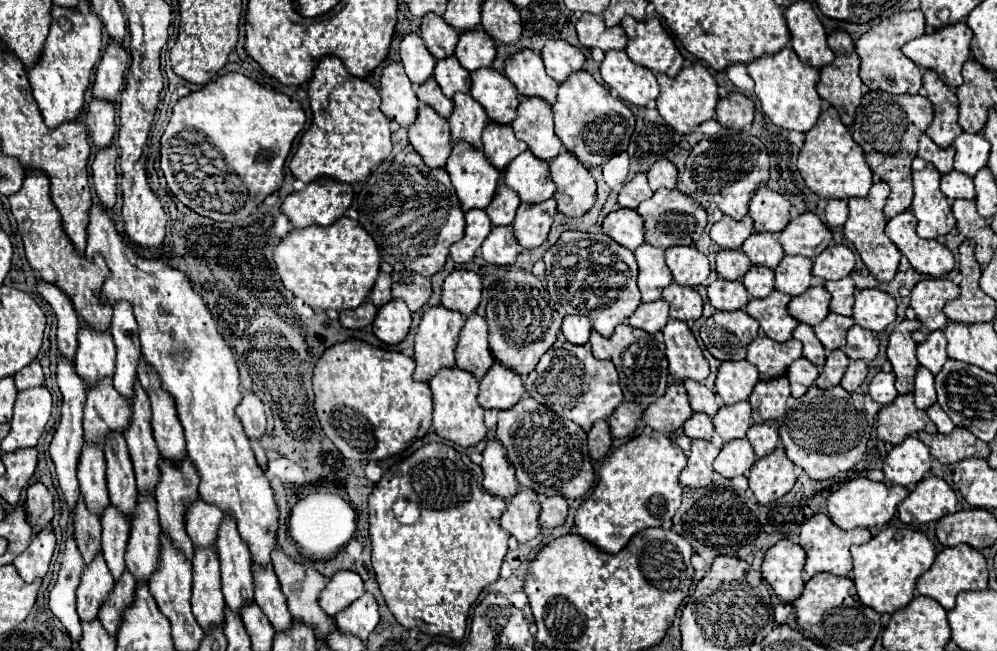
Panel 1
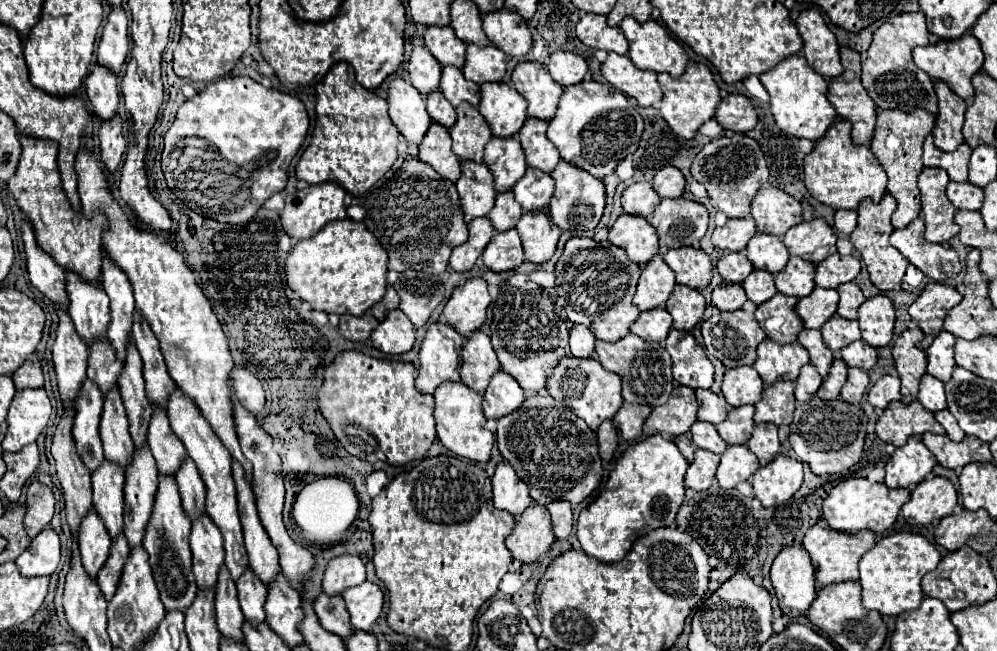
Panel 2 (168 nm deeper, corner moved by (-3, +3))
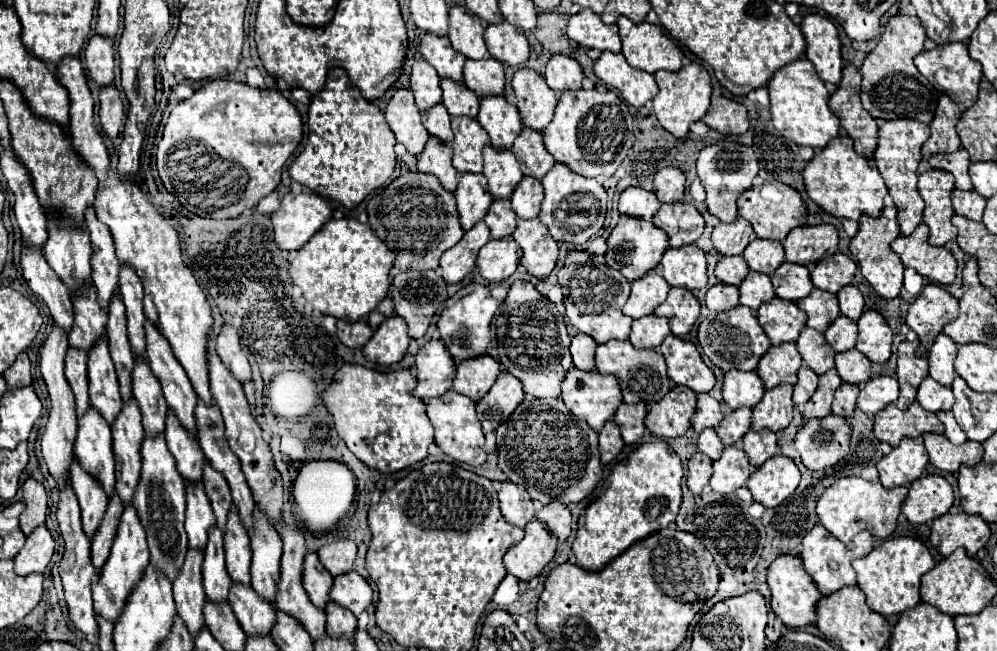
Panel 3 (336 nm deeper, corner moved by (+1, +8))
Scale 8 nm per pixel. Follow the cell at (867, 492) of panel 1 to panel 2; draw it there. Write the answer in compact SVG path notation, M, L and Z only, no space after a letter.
M847 478L841 480L823 502L823 518L831 528L841 532L857 532L869 528L873 532L887 530L901 510L901 506L909 500L907 488L887 488L885 484L869 482L867 478Z

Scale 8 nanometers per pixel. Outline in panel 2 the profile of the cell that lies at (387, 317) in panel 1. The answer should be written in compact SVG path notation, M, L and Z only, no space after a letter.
M391 310L371 332L371 342L385 354L403 354L415 344L415 326L403 312Z

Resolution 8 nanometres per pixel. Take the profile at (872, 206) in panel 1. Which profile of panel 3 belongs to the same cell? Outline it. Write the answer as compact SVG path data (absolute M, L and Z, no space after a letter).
M885 207L885 211L877 217L871 219L867 215L861 217L859 221L859 231L857 235L851 239L849 251L853 253L853 257L857 259L863 277L871 283L871 287L883 297L883 299L895 299L901 293L903 287L903 263L899 261L899 255L895 255L891 251L891 241L899 237L899 223L897 223L897 209L895 207Z

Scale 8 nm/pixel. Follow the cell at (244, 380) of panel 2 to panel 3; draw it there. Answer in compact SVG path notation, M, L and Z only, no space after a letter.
M223 325L221 331L215 335L215 347L217 347L217 355L221 357L221 361L225 363L225 367L241 381L245 383L251 377L251 367L249 361L241 349L239 343L239 333L235 331L233 325Z

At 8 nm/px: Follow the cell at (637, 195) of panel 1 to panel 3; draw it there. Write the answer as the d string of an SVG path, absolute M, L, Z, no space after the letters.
M629 187L621 193L619 199L619 213L629 217L639 217L651 221L655 211L661 207L661 201L655 197L653 191L645 191L639 187Z

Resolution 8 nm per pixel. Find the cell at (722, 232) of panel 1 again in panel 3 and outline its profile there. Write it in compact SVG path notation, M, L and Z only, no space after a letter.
M737 217L733 223L719 223L713 229L713 247L721 255L741 255L751 241L753 227L743 217Z

